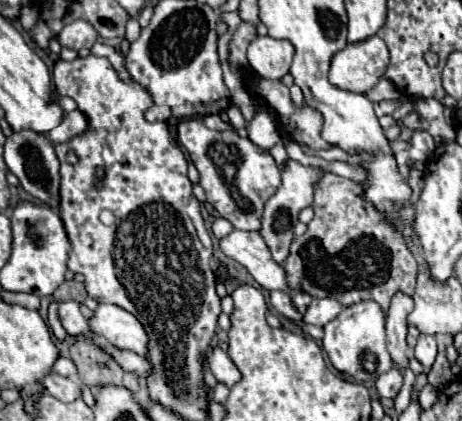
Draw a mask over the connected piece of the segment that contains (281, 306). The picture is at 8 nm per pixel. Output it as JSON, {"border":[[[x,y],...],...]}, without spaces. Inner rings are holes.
{"border":[[[270,291],[270,301],[274,305],[274,309],[286,317],[286,319],[292,319],[292,321],[298,321],[302,319],[302,313],[292,305],[292,297],[284,291]]]}

